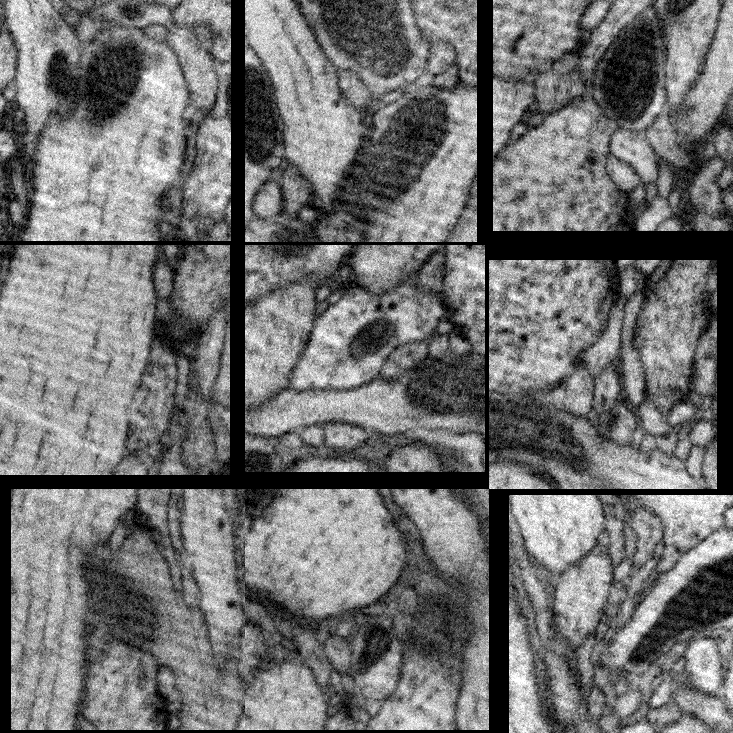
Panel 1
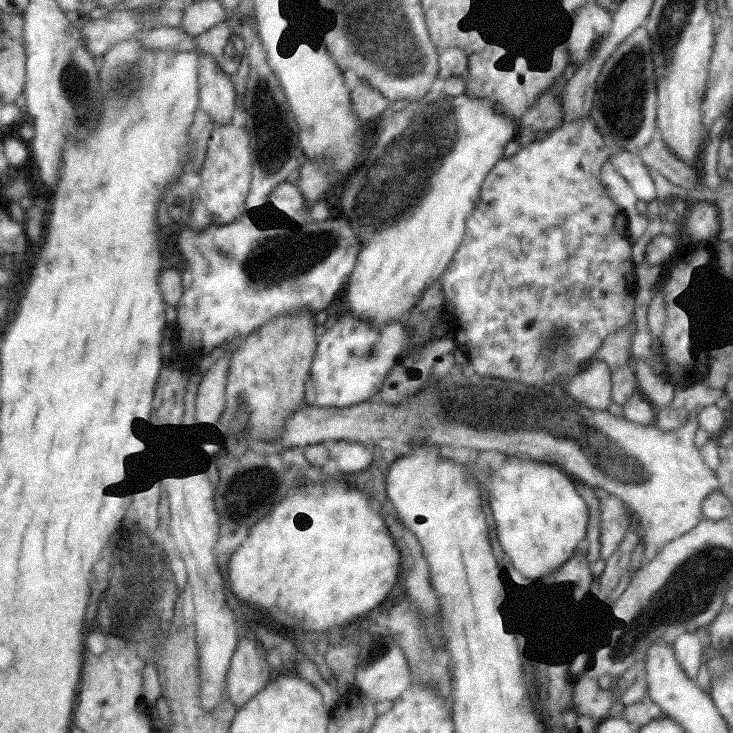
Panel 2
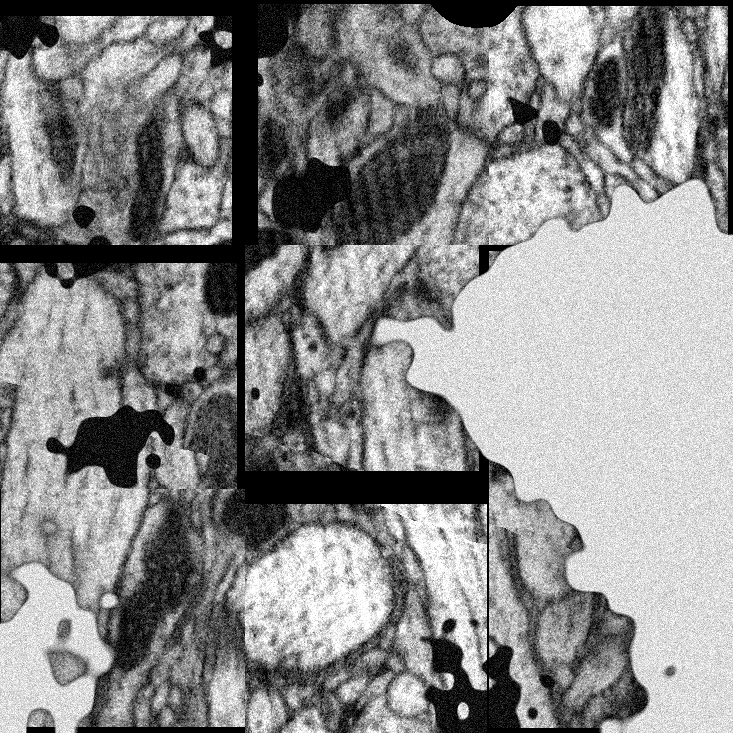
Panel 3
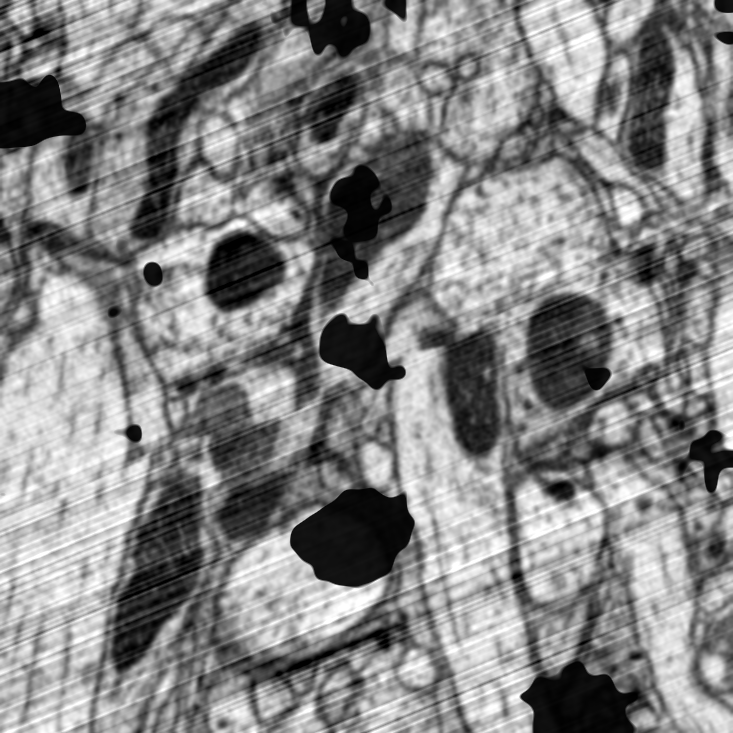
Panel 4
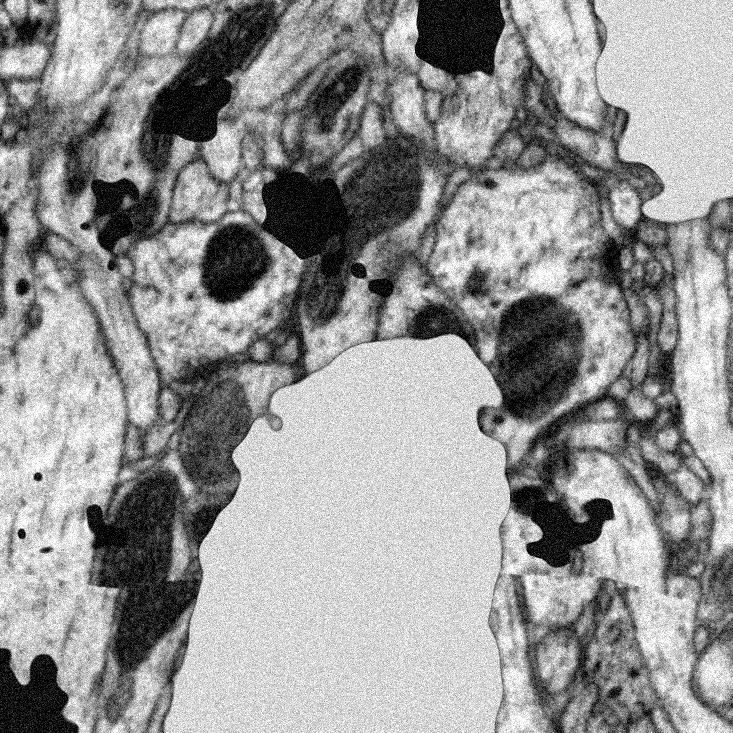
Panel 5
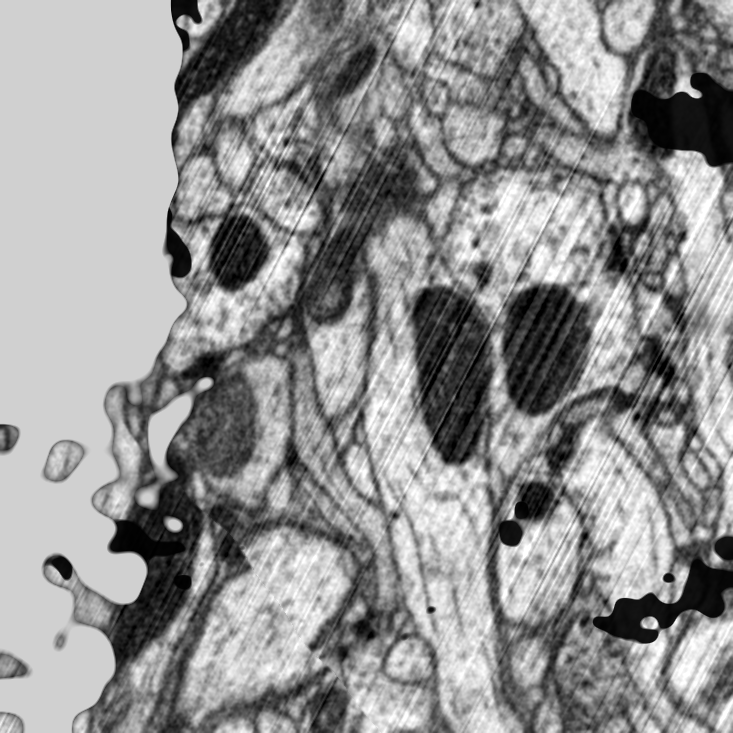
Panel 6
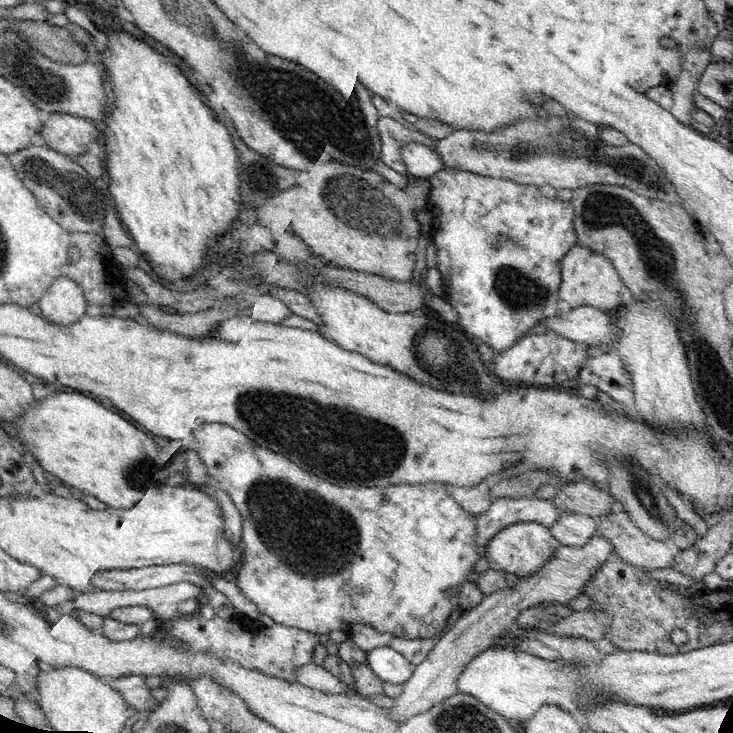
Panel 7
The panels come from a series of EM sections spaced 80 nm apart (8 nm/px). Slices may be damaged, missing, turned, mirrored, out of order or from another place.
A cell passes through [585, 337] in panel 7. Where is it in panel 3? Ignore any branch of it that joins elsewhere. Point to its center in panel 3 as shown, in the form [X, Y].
[202, 137]

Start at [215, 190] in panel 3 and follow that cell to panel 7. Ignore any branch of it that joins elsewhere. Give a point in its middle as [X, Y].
[587, 279]

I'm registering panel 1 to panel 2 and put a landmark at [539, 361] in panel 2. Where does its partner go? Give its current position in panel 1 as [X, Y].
[523, 376]

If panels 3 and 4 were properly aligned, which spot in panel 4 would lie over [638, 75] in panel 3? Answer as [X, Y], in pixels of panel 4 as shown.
[643, 81]

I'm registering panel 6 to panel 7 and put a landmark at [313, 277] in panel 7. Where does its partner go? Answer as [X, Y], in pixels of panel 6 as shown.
[312, 444]

